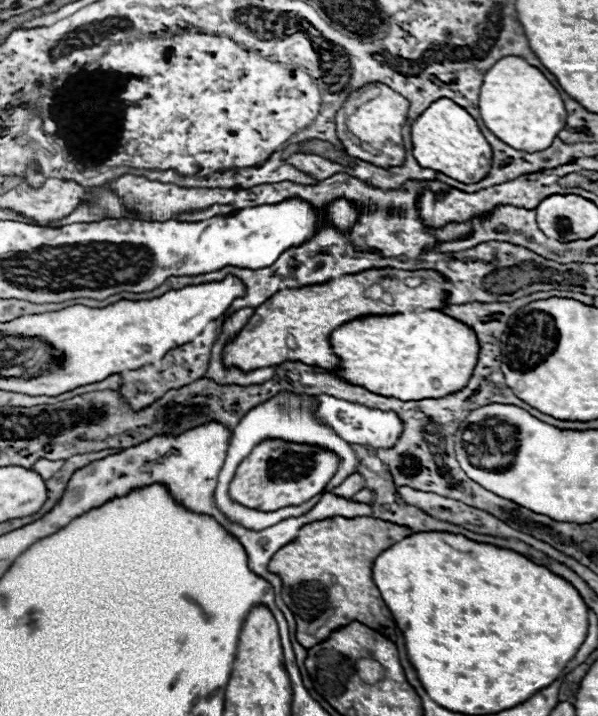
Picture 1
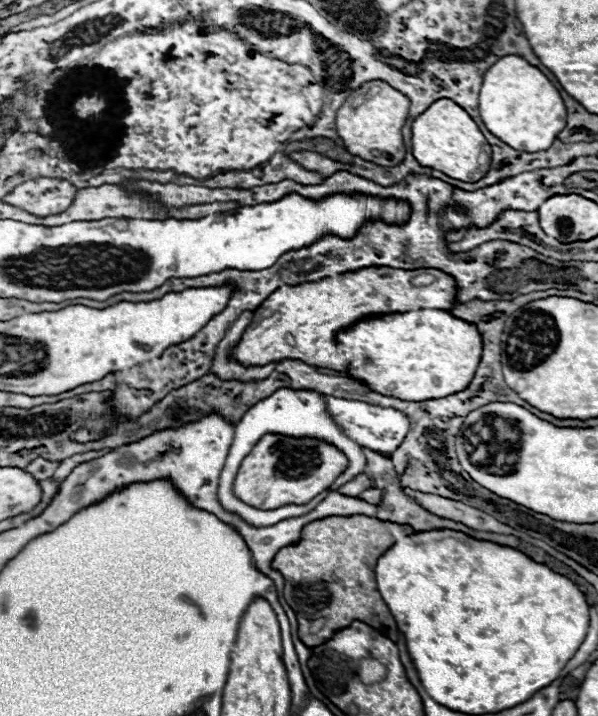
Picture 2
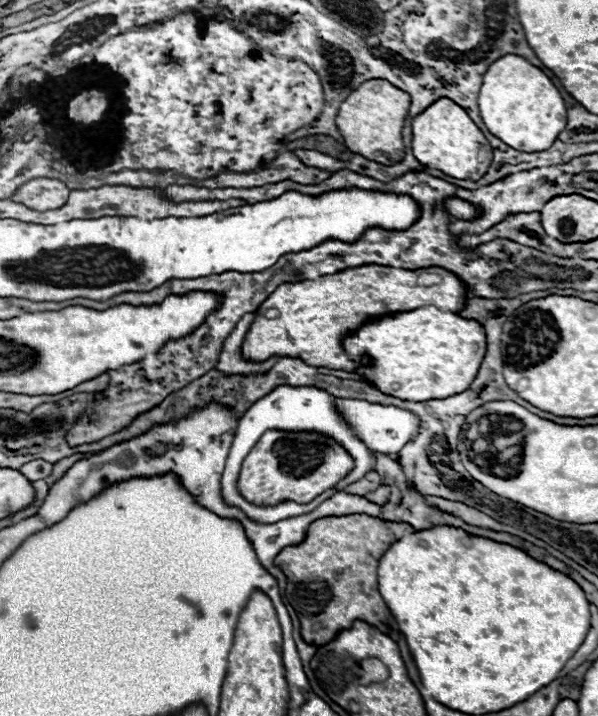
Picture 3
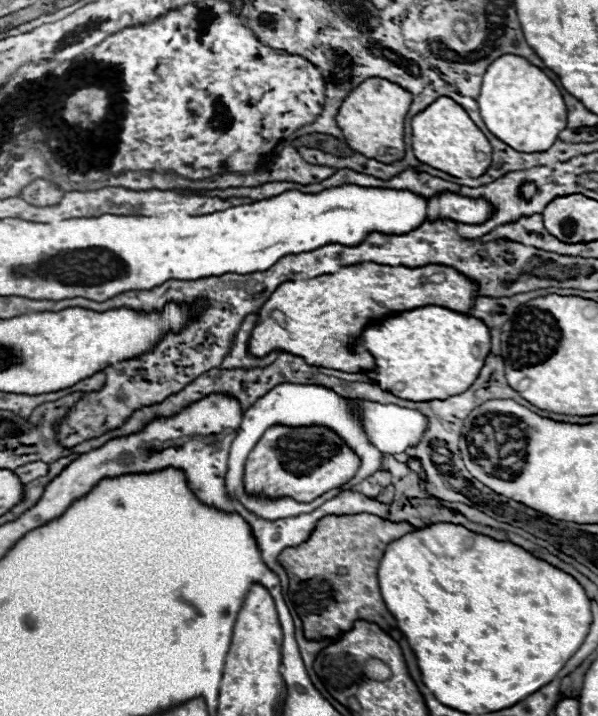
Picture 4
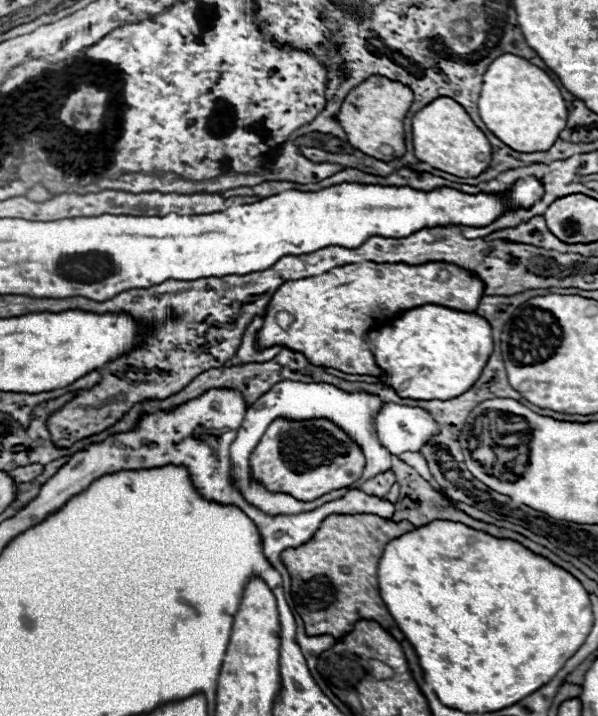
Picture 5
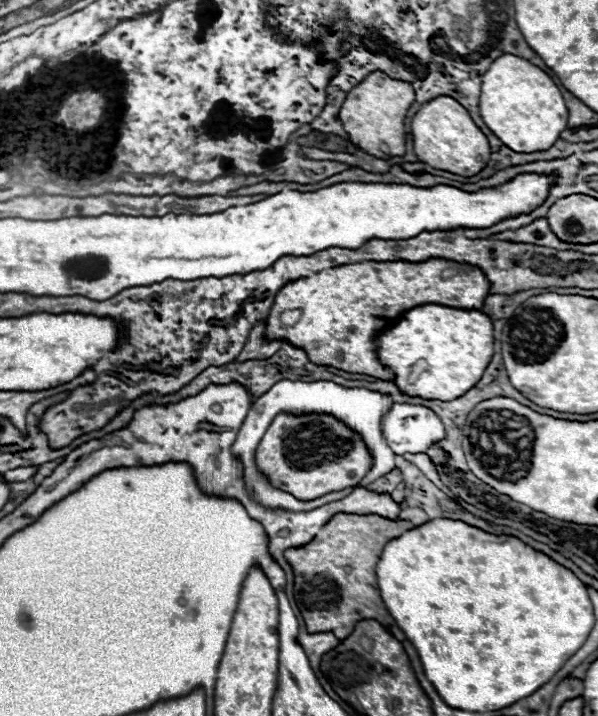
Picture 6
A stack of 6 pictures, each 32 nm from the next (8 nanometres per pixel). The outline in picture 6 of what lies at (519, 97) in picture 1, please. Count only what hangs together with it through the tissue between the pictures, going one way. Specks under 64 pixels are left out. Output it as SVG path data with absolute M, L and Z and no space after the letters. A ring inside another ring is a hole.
M500 56L482 78L480 114L486 126L514 152L548 150L566 126L568 110L552 78L518 56Z

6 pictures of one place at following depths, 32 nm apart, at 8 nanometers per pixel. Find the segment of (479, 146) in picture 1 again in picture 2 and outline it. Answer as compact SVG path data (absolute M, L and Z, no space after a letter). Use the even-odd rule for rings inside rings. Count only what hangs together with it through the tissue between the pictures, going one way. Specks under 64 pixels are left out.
M448 98L436 100L424 114L416 116L412 122L412 154L420 166L440 170L450 178L462 182L478 182L486 176L492 162L492 148L476 122L466 114L464 108Z

